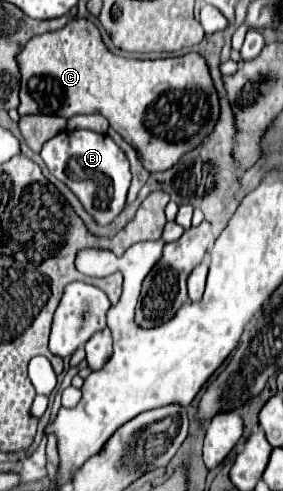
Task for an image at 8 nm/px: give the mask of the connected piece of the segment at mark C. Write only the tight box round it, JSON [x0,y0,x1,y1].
[18,19,220,171]

